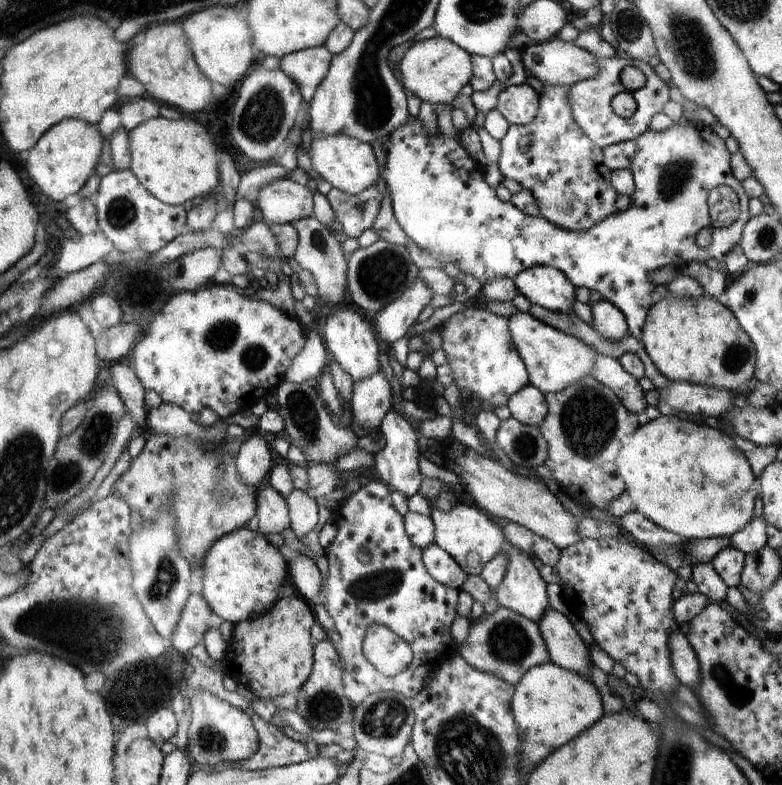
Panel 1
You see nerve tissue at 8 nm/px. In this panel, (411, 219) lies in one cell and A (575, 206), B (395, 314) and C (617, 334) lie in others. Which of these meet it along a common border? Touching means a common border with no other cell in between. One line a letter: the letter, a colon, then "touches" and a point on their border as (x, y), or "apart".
A: touches (573, 230)
B: apart
C: touches (619, 311)

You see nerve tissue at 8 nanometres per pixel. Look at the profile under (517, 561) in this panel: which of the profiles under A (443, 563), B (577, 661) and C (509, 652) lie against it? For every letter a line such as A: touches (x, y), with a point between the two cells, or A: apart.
A: apart
B: touches (541, 613)
C: touches (518, 613)

